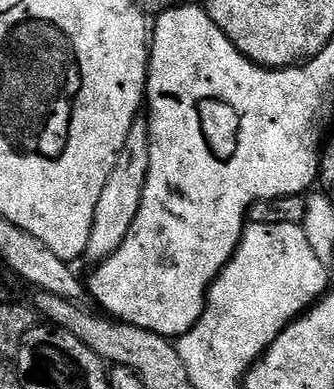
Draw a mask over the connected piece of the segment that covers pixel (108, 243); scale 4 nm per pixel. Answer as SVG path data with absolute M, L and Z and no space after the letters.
M139 117L128 133L128 141L124 141L124 149L116 161L116 169L112 169L112 177L108 177L108 185L104 185L104 193L100 193L100 202L96 205L96 217L92 217L92 233L88 236L88 249L85 258L97 265L112 257L116 249L128 237L128 229L132 229L132 221L136 221L136 213L140 213L140 205L144 197L144 185L148 181L148 161L150 160L150 129L145 118Z

